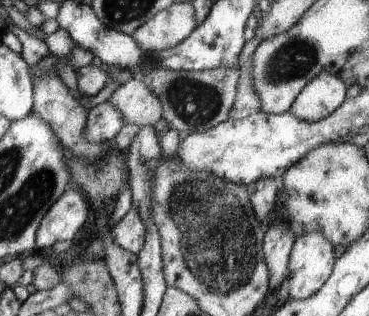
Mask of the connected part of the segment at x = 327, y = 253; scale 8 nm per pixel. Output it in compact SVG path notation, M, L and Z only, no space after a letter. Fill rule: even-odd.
M315 231L297 237L288 265L288 299L303 300L312 297L331 277L335 249L330 240Z

